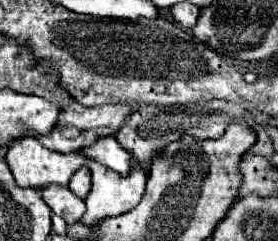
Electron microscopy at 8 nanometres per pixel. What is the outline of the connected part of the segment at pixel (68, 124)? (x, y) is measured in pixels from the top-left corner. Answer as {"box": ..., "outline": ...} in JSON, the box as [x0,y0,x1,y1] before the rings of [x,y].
{"box":[36,101,132,153],"outline":[[[70,101],[60,111],[60,121],[56,123],[56,129],[48,135],[36,135],[44,147],[60,153],[74,153],[80,151],[86,145],[92,145],[98,137],[114,135],[120,129],[120,125],[130,117],[132,109],[126,103],[112,103],[112,105],[100,105],[100,107],[84,107],[78,101]]]}

